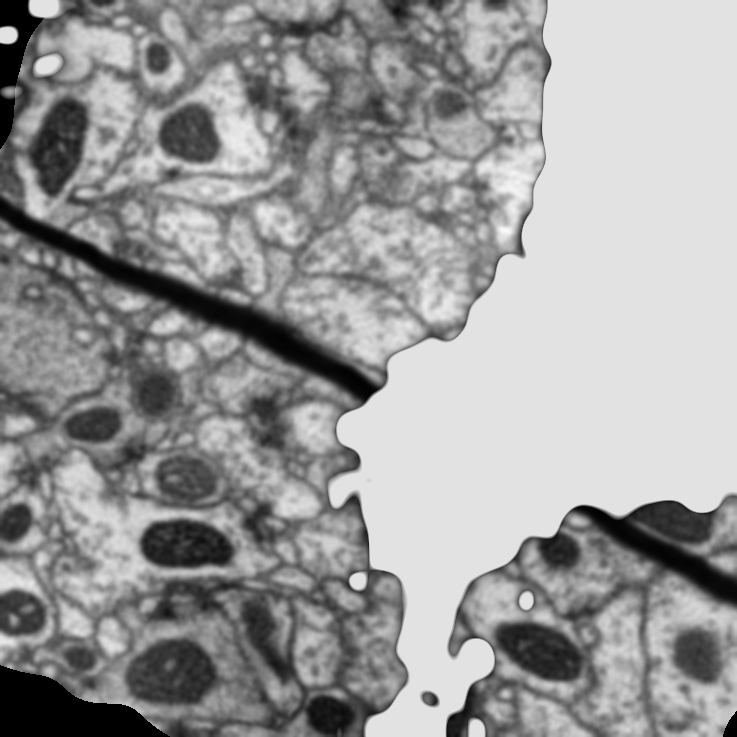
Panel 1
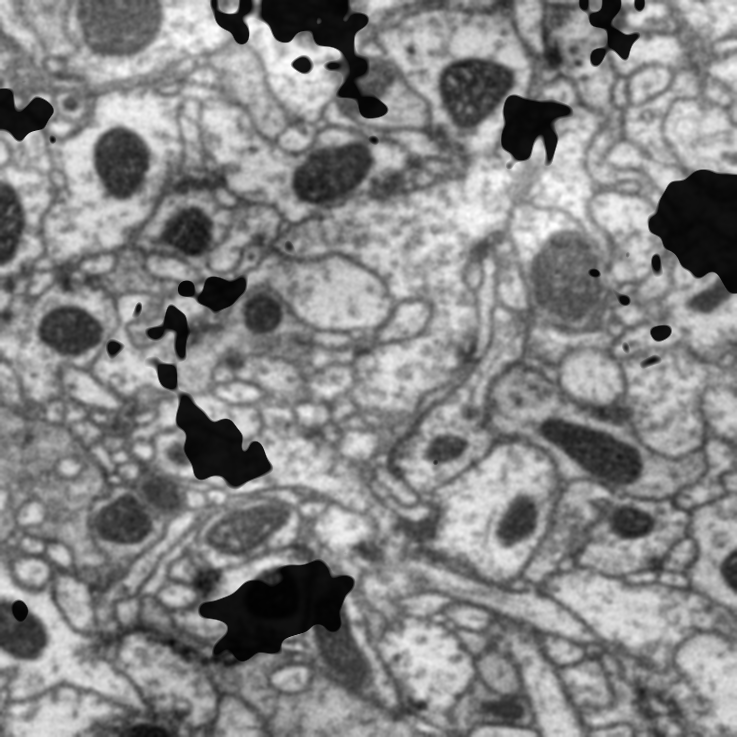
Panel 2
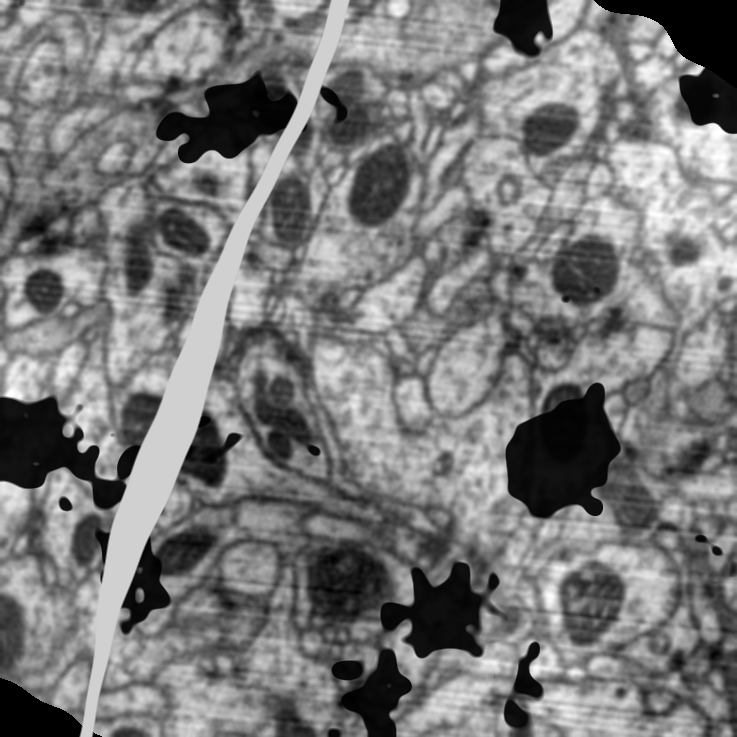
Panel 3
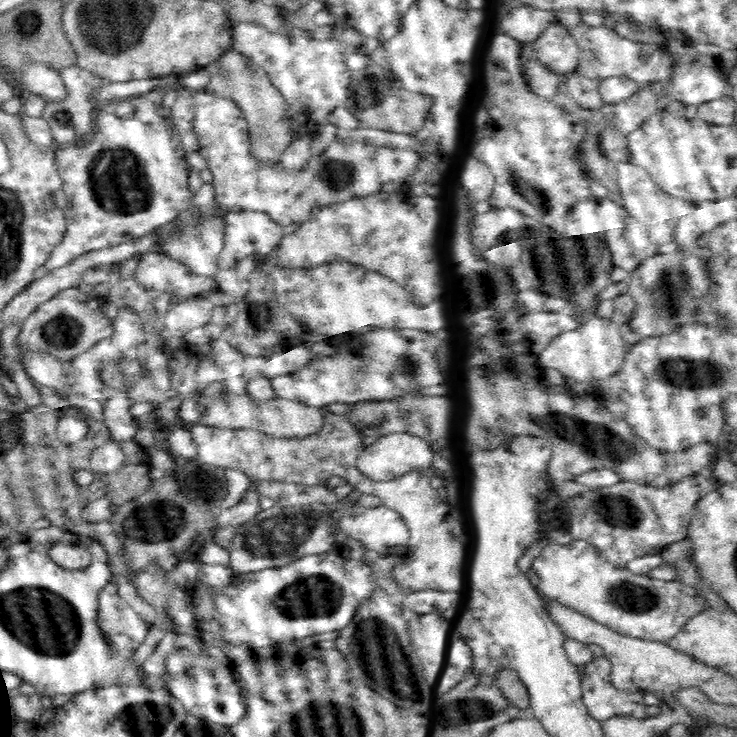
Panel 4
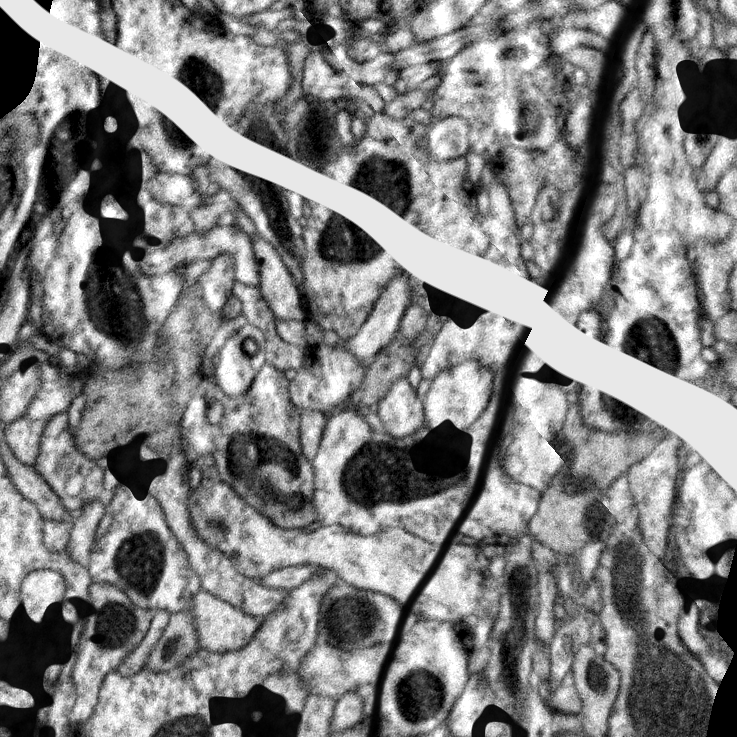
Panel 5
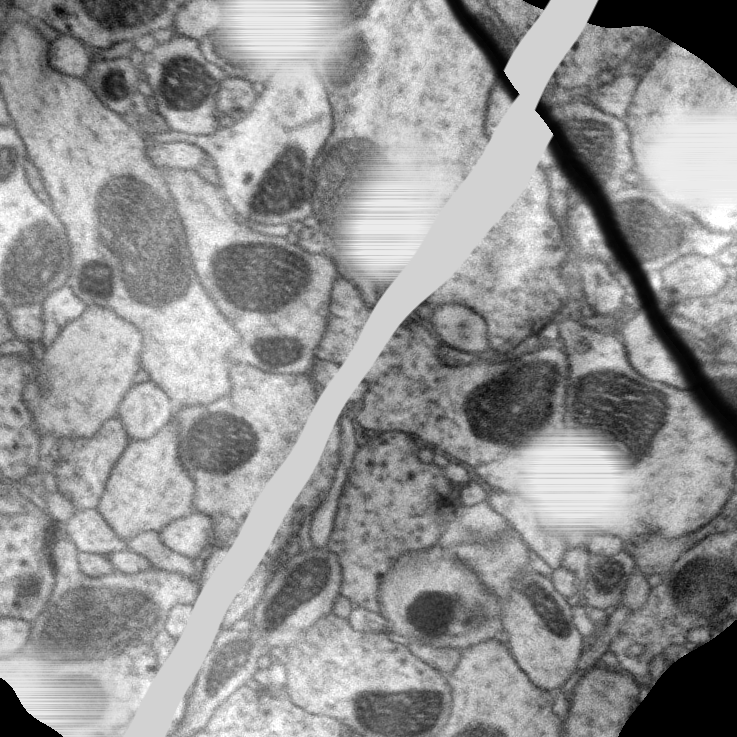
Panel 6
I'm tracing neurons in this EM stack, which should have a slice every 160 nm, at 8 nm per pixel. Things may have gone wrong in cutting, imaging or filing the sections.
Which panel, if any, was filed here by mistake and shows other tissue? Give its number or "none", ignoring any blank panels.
6

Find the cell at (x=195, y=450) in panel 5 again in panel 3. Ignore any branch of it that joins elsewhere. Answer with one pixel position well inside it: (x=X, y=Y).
(x=269, y=378)

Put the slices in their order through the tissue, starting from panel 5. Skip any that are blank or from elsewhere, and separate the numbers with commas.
5, 3, 2, 4, 1

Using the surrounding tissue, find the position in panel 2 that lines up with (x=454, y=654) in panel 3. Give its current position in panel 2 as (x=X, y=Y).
(x=586, y=176)

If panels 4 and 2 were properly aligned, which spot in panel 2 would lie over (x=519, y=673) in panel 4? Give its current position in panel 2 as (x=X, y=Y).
(x=514, y=680)

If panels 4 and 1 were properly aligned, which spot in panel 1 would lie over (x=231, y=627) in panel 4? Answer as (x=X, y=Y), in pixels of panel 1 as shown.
(x=125, y=547)

